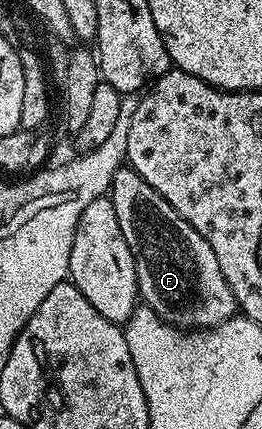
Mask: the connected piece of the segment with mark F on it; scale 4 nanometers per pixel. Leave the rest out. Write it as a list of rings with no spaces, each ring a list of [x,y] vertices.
[[[122,167],[112,177],[110,196],[114,203],[114,212],[118,214],[118,227],[122,227],[122,235],[126,238],[126,247],[130,247],[130,255],[134,255],[136,268],[136,284],[138,297],[147,308],[154,311],[168,325],[185,331],[212,329],[237,316],[238,306],[234,299],[234,291],[230,291],[230,283],[226,283],[226,275],[222,275],[222,267],[218,267],[218,259],[214,250],[138,171],[131,167]]]

